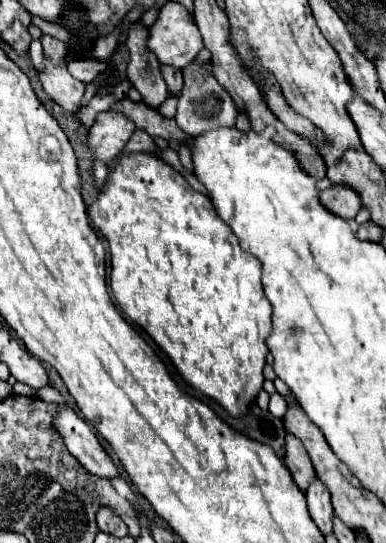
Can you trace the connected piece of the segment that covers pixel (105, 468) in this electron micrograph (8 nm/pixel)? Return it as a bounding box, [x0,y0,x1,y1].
[56,406,120,480]

